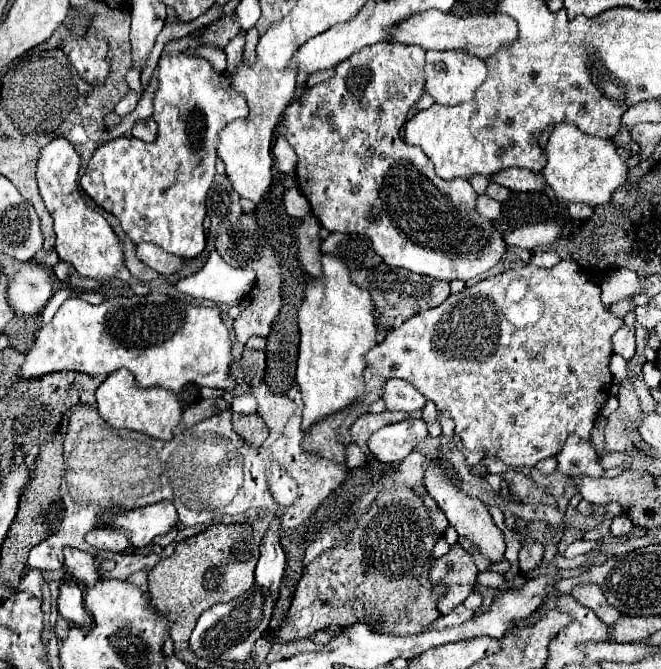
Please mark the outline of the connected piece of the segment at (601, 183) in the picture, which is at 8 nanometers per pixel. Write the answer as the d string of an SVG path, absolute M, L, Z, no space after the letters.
M560 122L554 126L554 132L546 144L546 168L542 176L546 178L548 186L556 192L558 198L578 204L600 206L610 202L612 192L622 186L628 178L628 160L622 158L610 138L590 136L578 130L574 124Z

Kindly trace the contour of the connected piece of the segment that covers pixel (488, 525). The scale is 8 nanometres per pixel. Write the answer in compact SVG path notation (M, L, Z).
M424 454L426 464L424 464L424 486L428 490L428 494L436 500L436 504L440 506L440 510L446 514L450 526L456 528L458 536L468 540L484 558L490 560L490 564L496 564L500 560L504 560L504 550L506 550L506 542L504 542L504 534L502 530L494 524L488 508L474 496L462 492L452 480L450 476L442 470L442 466L436 464L436 456L428 456Z

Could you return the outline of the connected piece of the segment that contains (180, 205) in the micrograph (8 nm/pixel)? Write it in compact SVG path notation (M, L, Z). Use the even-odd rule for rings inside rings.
M164 52L158 62L158 88L154 94L158 140L150 144L142 140L112 140L100 146L80 178L80 186L98 206L112 212L120 220L124 234L134 244L152 242L178 258L196 258L206 246L202 222L206 216L206 192L216 174L216 136L224 124L244 116L248 116L244 98L234 96L228 86L222 86L220 74L216 74L210 64L204 64L204 58L186 52Z

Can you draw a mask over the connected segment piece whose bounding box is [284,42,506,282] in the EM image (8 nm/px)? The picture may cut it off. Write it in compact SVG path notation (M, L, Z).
M380 42L352 54L336 66L336 74L328 82L308 88L300 102L286 108L286 140L298 156L298 188L308 198L312 214L328 232L366 236L374 252L388 266L406 268L444 282L468 282L494 268L506 244L494 224L478 214L478 194L470 182L440 180L424 152L402 140L400 132L408 120L408 112L424 94L424 62L426 52L420 46L398 42Z

